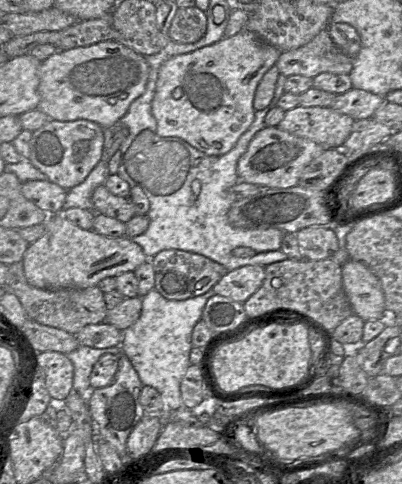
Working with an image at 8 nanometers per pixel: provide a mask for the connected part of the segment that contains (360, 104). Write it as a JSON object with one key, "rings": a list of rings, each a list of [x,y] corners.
{"rings":[[[351,88],[345,93],[336,95],[330,108],[357,121],[373,117],[384,101],[384,98],[379,95]]]}

